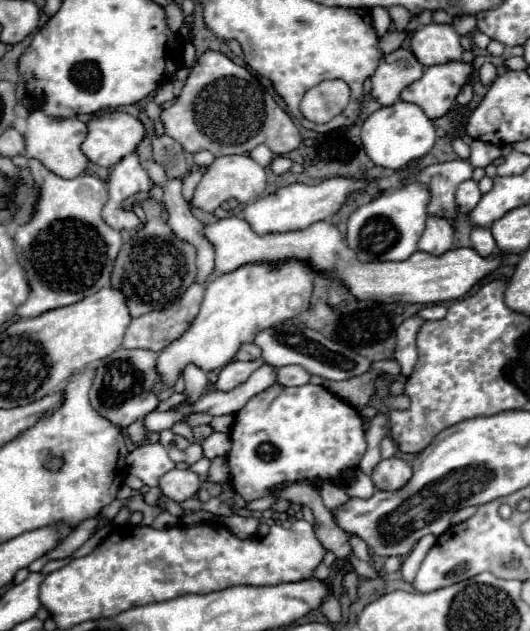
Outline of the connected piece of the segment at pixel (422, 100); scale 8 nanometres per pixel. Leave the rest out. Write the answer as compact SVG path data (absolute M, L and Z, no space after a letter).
M448 62L440 66L430 66L424 70L424 76L412 82L400 98L404 102L418 104L428 118L444 116L462 90L464 82L468 82L472 74L472 66L464 62Z

